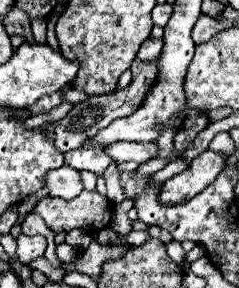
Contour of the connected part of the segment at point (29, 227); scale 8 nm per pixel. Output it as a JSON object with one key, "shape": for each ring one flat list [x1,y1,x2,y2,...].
{"shape":[[36,212,26,214,26,218,24,218,24,222,22,222,22,232,24,232,24,234,30,234,30,236,42,234,42,236,46,236,46,238,54,238,54,236,52,236,52,230,44,224,44,220,42,220,40,216,36,216]]}

